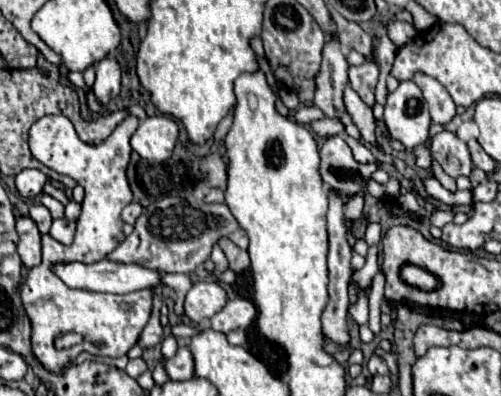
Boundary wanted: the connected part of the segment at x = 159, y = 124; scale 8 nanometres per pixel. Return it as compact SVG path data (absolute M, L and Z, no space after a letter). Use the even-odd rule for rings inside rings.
M150 116L140 122L130 144L144 160L164 162L172 156L178 136L180 128L176 120L168 116Z

